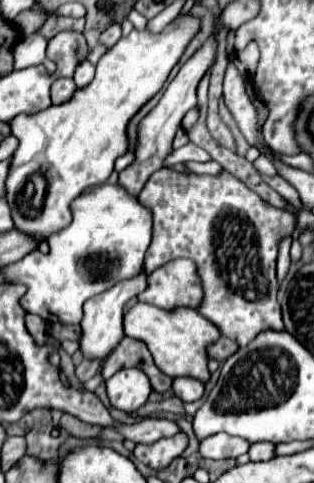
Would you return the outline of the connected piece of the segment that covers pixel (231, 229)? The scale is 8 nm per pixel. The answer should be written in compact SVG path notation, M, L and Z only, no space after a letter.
M163 167L149 177L137 199L153 213L153 239L144 259L147 275L167 261L179 257L195 261L197 275L203 287L203 299L195 311L215 323L223 335L237 341L239 347L245 347L263 329L283 327L281 307L277 301L279 287L275 277L275 263L279 253L279 241L289 237L296 227L295 214L269 205L241 179L227 173L225 169L219 175L195 175Z

